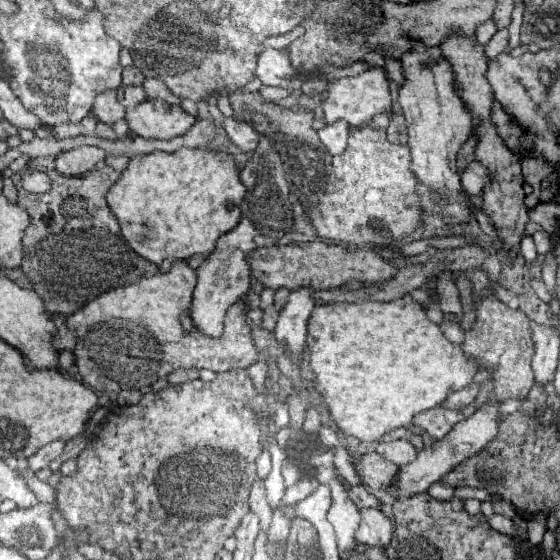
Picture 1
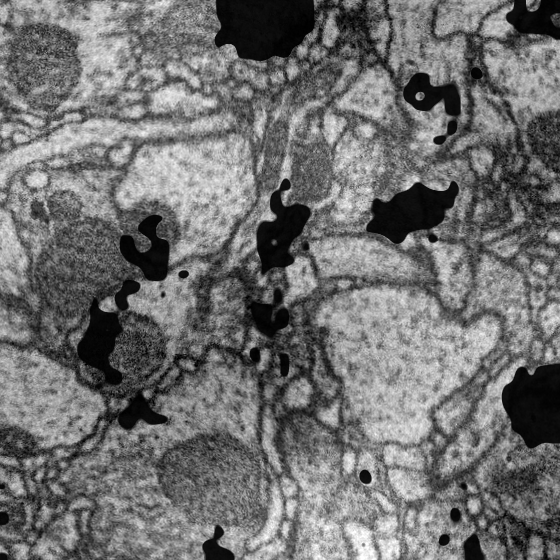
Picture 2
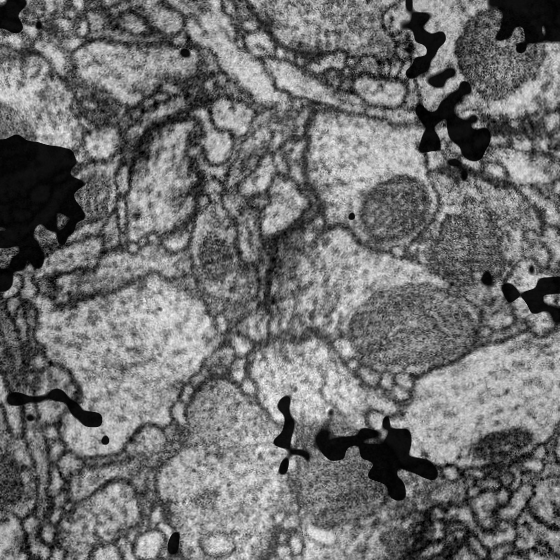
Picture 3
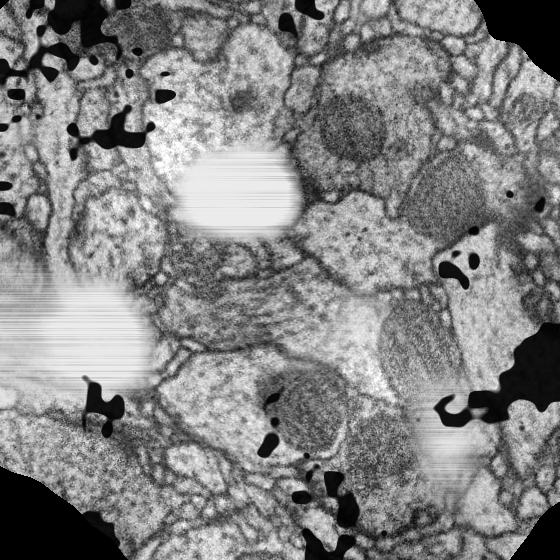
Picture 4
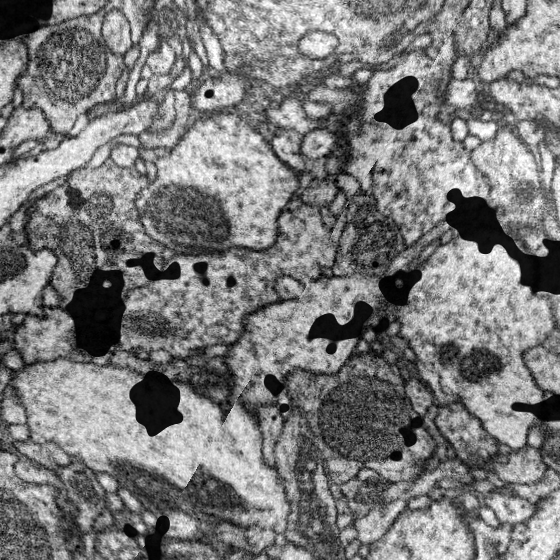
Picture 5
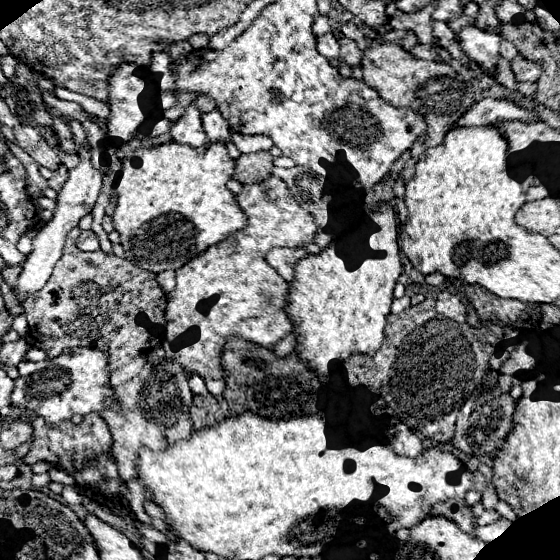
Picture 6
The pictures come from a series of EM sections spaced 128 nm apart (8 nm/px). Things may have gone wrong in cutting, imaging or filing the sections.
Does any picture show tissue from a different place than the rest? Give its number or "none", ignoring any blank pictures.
none

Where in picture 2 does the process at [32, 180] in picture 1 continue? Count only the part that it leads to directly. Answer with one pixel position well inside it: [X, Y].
[36, 180]

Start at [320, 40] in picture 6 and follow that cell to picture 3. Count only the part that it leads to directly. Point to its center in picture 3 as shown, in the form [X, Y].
[101, 144]

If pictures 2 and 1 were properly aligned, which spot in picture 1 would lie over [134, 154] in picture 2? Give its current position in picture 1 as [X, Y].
[131, 157]

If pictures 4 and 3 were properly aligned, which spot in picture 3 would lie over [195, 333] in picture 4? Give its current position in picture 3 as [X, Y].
[277, 186]

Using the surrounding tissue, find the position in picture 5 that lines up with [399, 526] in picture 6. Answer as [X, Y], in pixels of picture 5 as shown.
[275, 531]

